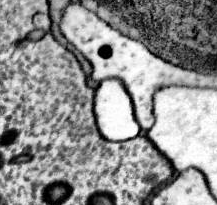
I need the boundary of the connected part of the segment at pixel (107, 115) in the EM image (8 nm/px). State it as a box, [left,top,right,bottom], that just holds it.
[95,78,141,142]

